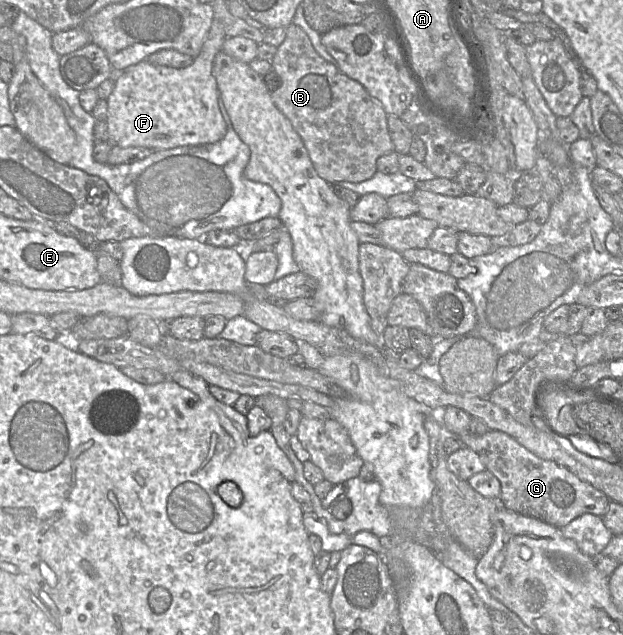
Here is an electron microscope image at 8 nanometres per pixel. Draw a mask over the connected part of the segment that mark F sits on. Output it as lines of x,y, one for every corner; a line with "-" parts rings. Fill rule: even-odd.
213,18
211,27
206,35
201,51
190,66
183,69
176,69
162,65
154,65
148,62
147,60
143,60
135,65
129,66
123,72
115,72
114,89
111,95
106,100
108,105
107,124
110,135
110,141
113,143
113,145
118,145
120,147
145,147
153,151
157,151
157,150
172,149
181,146
195,146
201,144
215,143
222,140
227,133
227,125
218,105
218,87
216,78
213,75
214,59
217,53
222,50
228,56
249,64
252,60
257,58
257,49
258,49
258,44
251,39
241,36
226,38
226,33
222,23
219,22
217,19

